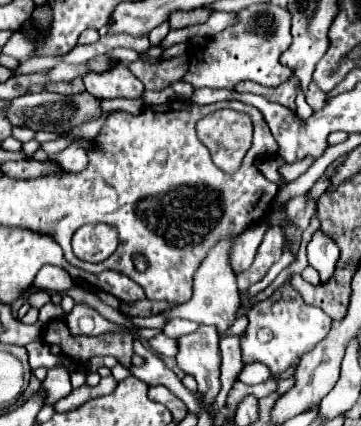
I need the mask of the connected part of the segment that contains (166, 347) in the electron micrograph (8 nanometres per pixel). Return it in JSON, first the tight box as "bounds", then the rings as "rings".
{"bounds":[150,335,176,357],"rings":[[[158,335],[154,339],[150,339],[150,347],[158,353],[158,355],[166,355],[166,357],[174,357],[176,355],[176,341],[166,337],[166,335]]]}

